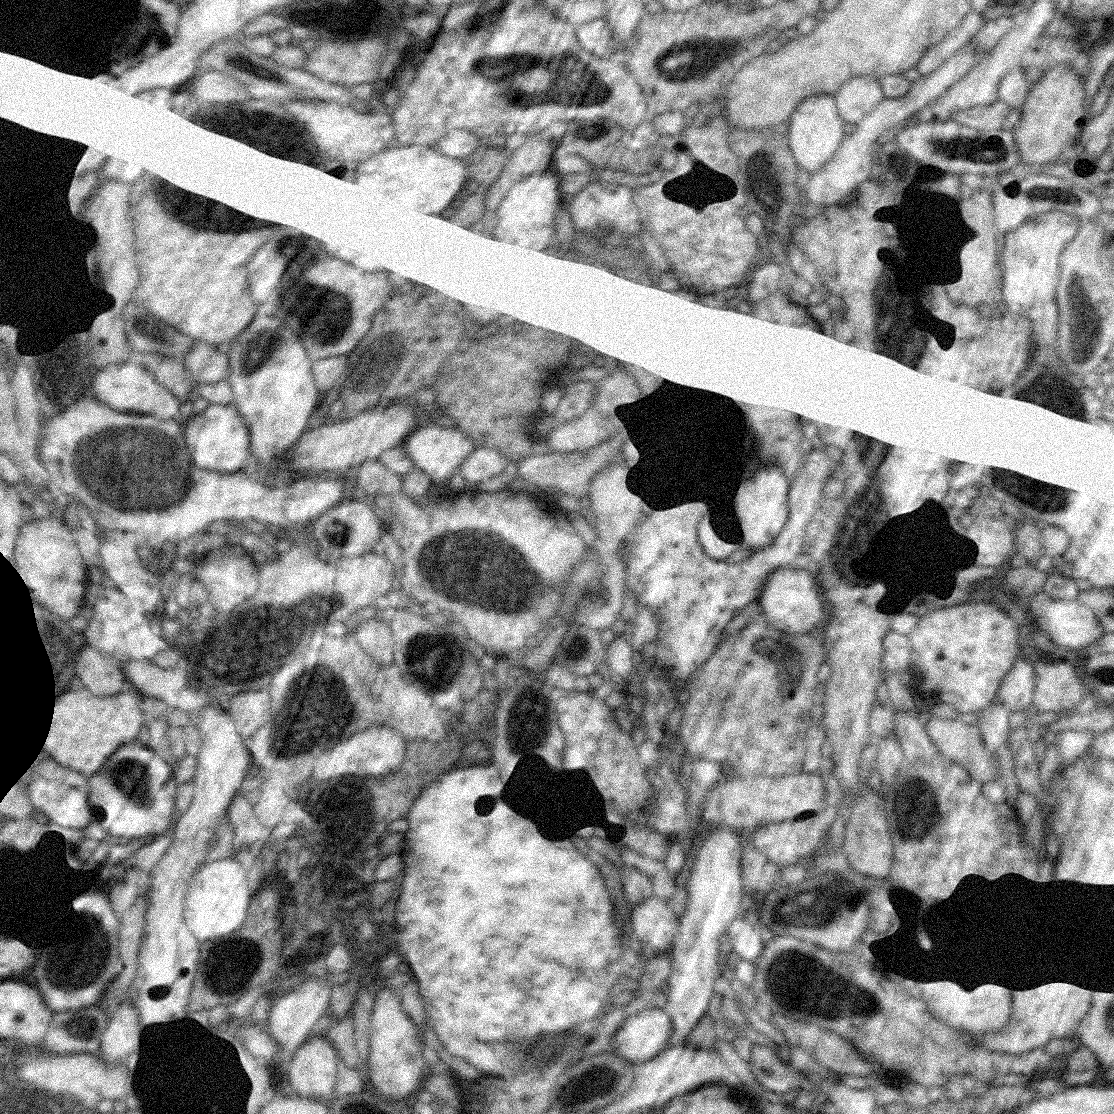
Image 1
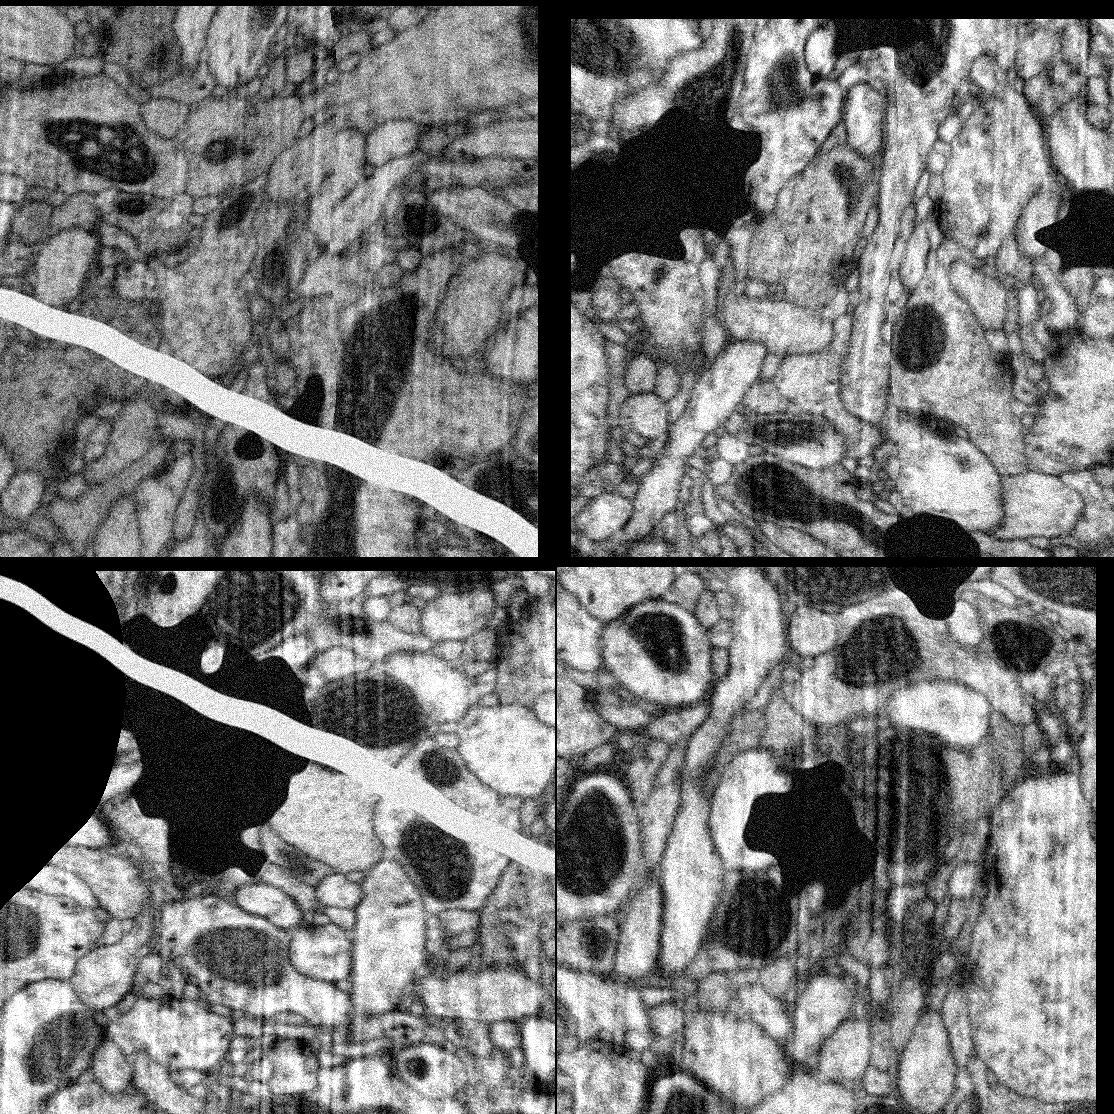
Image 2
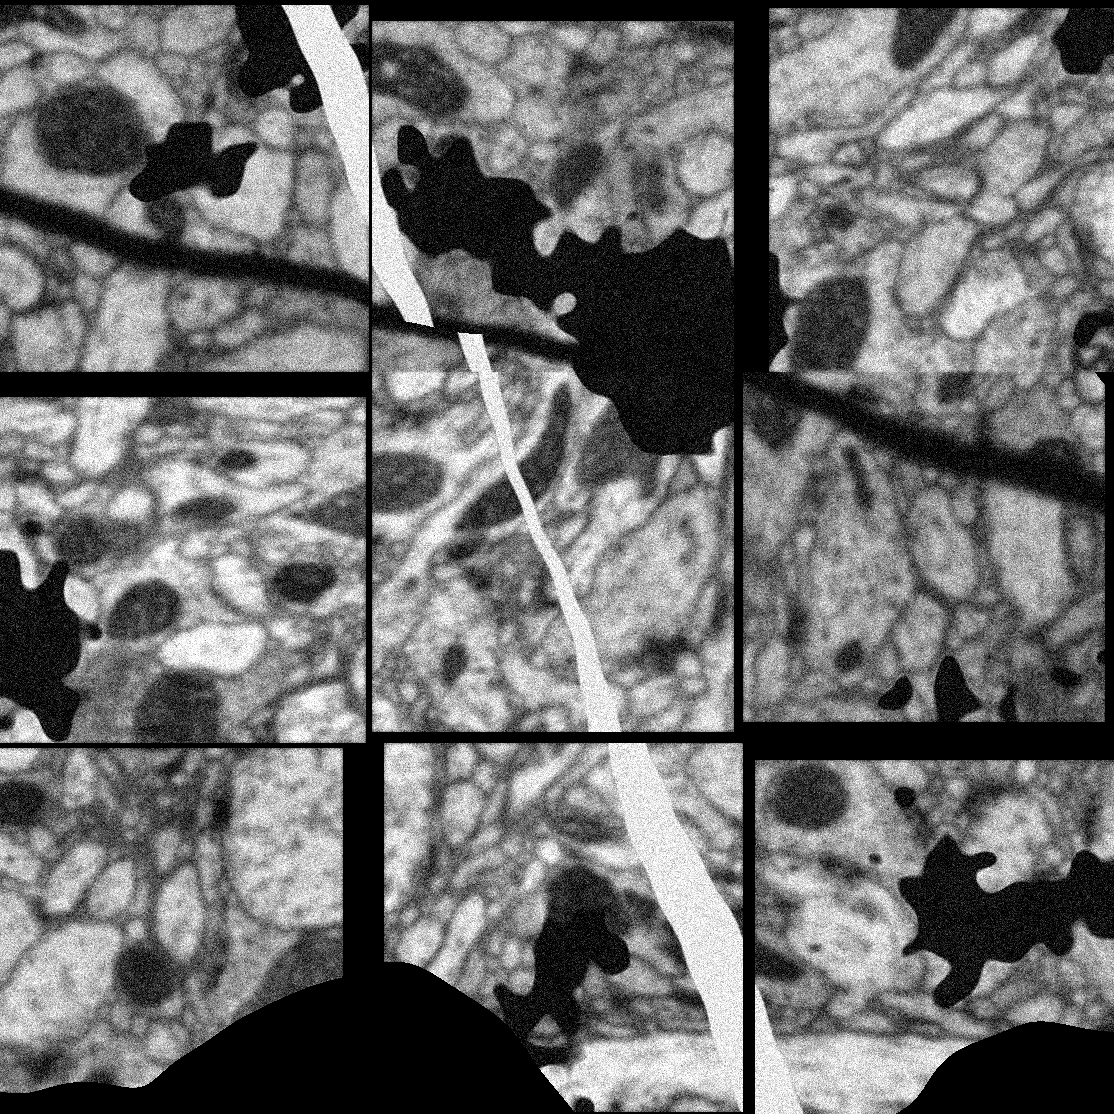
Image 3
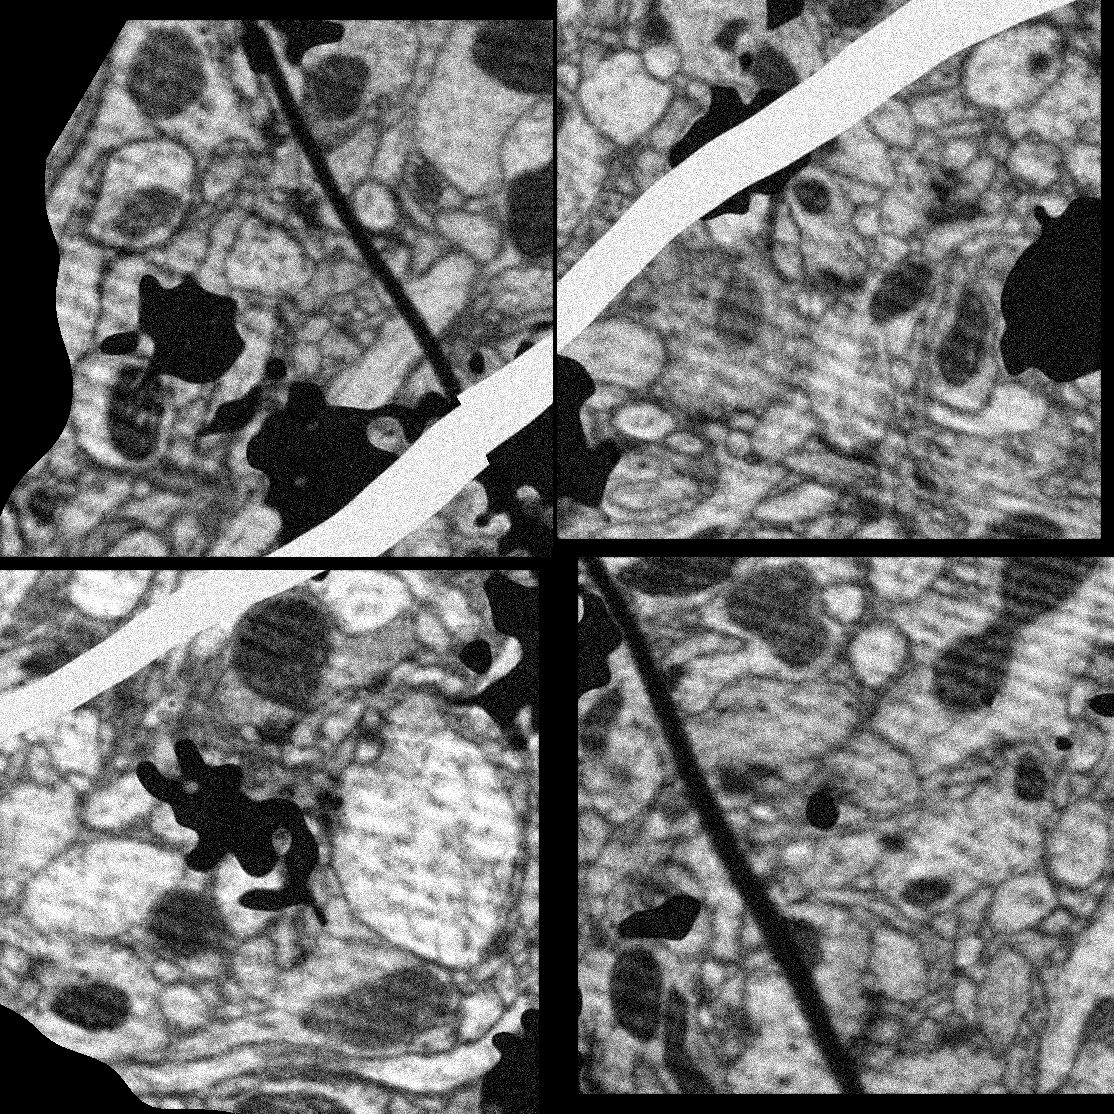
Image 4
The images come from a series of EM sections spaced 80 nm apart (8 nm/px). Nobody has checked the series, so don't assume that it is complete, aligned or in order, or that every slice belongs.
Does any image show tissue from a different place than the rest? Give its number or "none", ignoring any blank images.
none

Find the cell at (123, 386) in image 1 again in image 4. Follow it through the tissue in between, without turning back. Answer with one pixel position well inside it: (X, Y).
(378, 212)

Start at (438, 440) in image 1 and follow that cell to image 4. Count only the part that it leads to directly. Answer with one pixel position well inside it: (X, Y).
(645, 423)

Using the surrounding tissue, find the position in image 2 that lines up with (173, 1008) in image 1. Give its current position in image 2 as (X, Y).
(692, 955)

